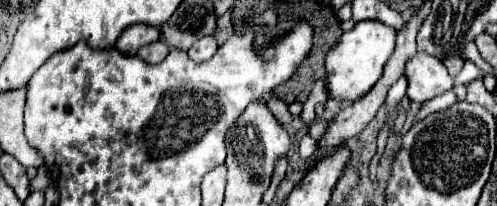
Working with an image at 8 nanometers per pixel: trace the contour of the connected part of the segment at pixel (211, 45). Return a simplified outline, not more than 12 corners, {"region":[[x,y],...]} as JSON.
{"region":[[214,35],[198,39],[188,55],[192,61],[208,61],[218,45]]}

